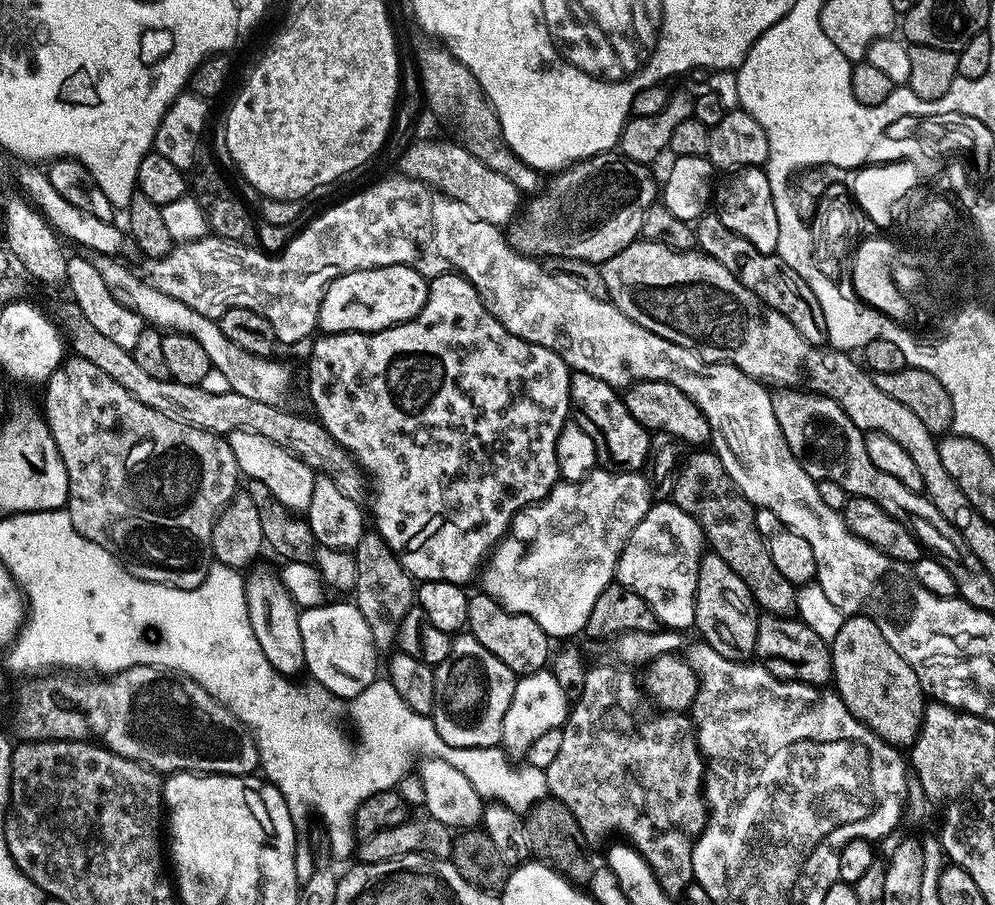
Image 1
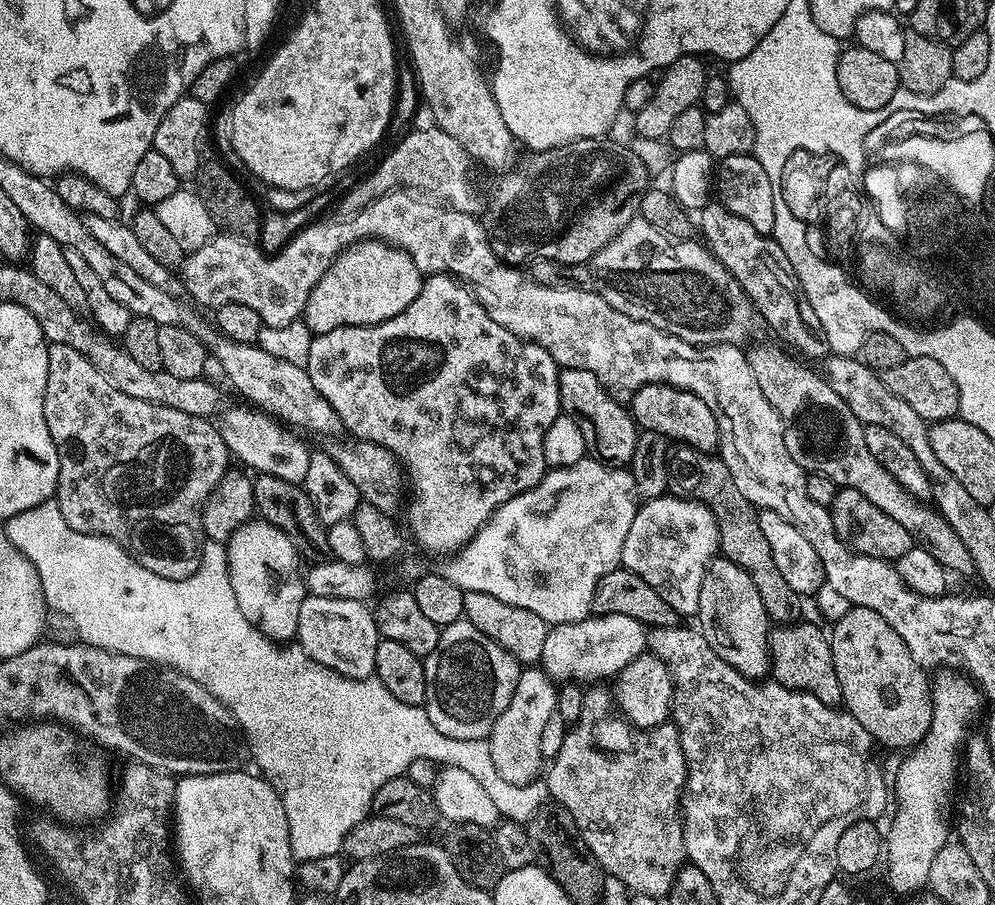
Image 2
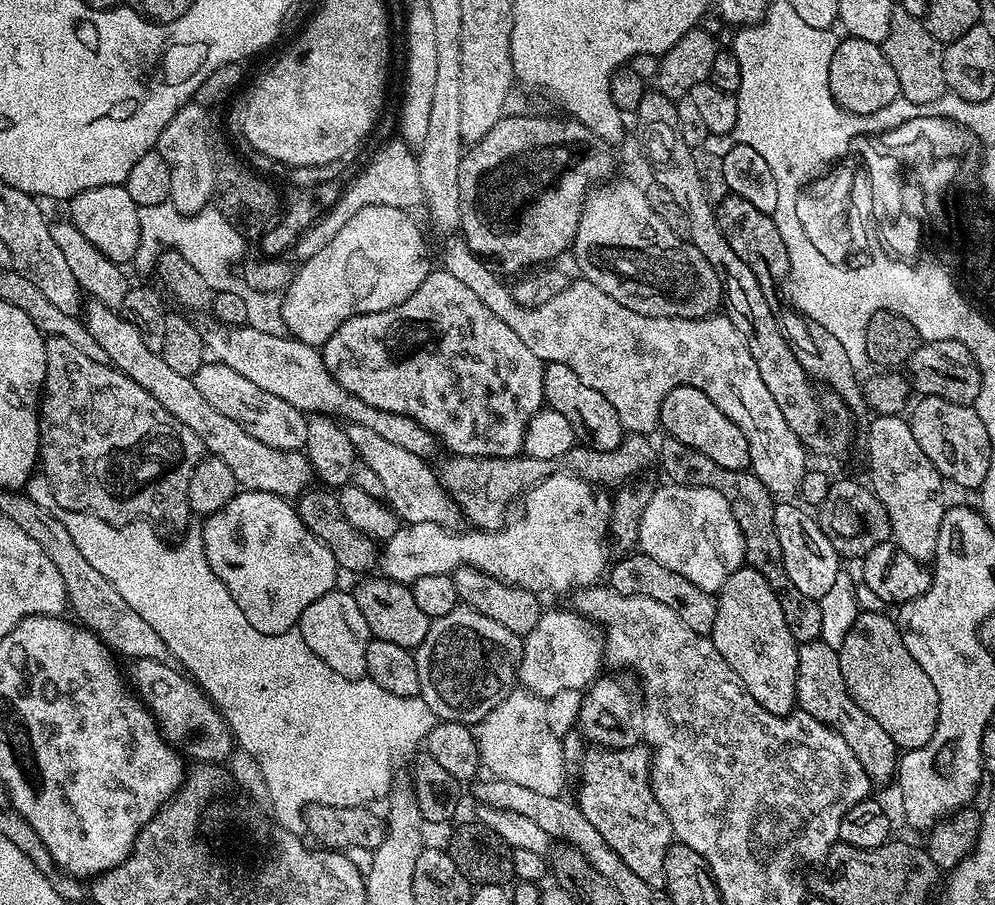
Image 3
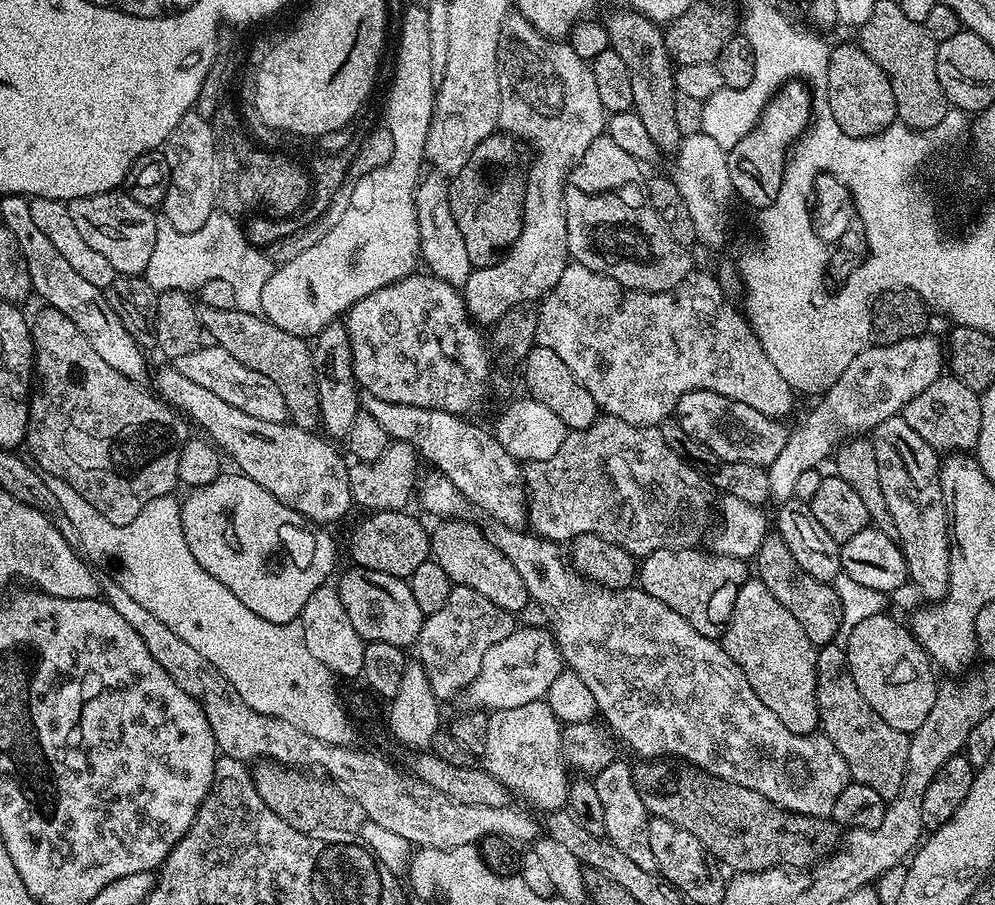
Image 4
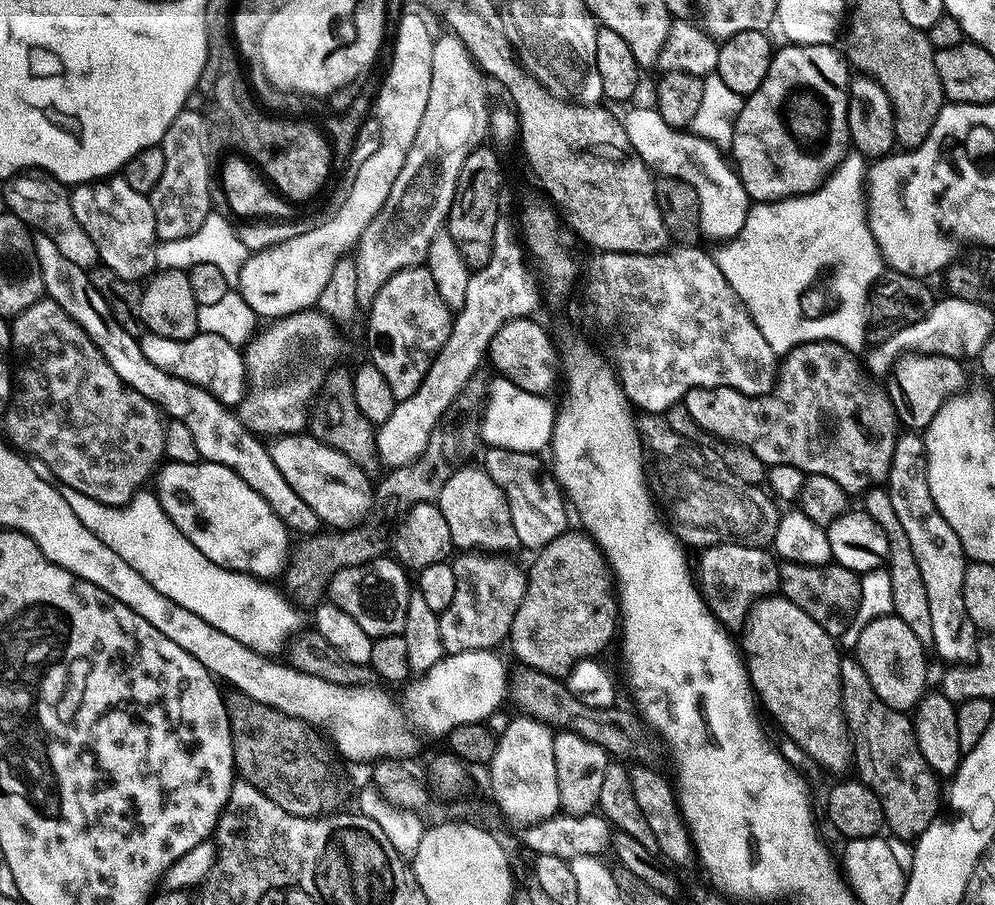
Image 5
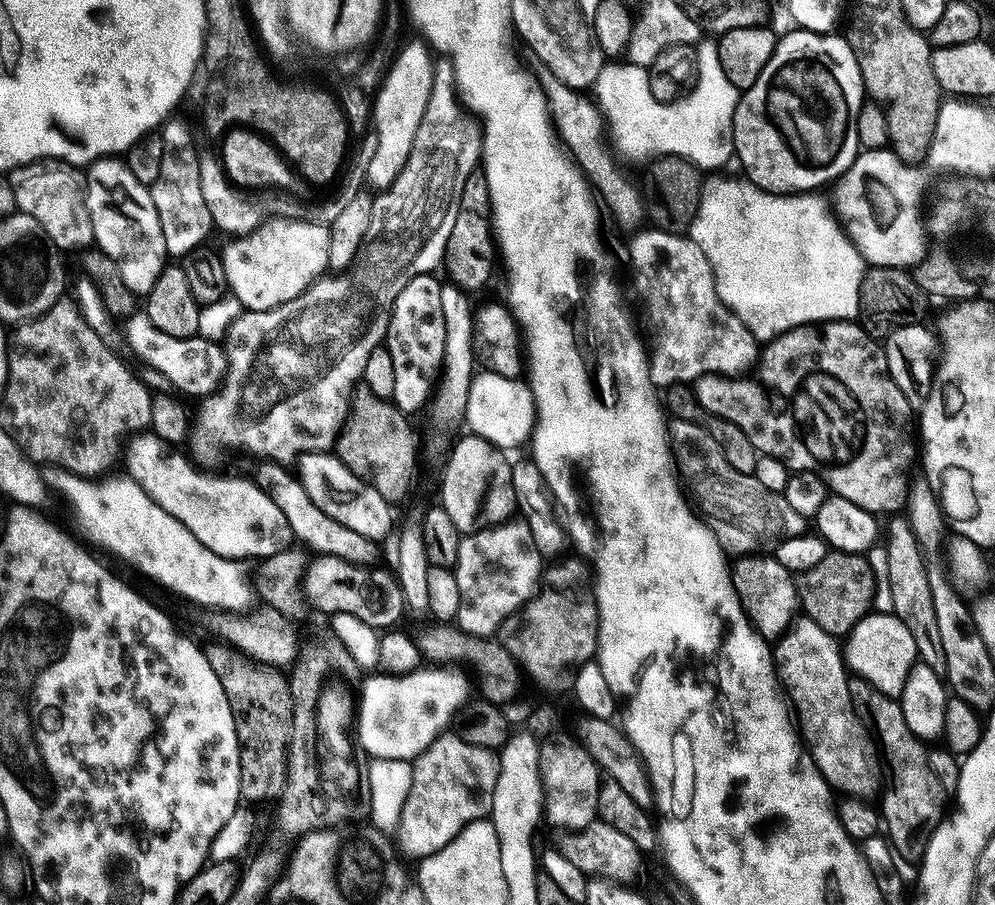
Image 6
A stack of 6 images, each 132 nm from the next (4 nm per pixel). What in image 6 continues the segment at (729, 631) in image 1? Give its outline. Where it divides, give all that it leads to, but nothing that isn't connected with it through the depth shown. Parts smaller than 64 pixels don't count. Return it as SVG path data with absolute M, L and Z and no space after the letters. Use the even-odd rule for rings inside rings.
M797 619L792 627L775 641L774 663L780 687L790 701L790 708L794 713L794 720L803 743L829 788L846 796L856 796L859 800L871 801L872 795L875 792L877 795L882 788L882 761L874 737L868 733L867 726L858 718L852 705L848 689L850 673L845 665L837 637L822 630L822 626L818 626L812 620Z

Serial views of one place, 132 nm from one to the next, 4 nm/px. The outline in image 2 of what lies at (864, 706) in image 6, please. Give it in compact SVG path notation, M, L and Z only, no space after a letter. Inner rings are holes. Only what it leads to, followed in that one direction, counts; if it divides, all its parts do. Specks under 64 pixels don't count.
M797 622L771 629L768 638L770 676L773 681L796 692L814 694L823 704L836 706L841 703L838 674L834 670L834 658L829 637L816 624Z

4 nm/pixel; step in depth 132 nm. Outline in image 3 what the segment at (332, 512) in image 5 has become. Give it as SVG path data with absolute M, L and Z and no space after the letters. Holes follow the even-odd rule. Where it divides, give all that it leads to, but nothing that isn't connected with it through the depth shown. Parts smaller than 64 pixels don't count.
M89 299L83 305L82 319L94 342L98 342L102 350L106 350L108 363L126 374L126 378L138 382L138 386L142 386L142 390L146 390L161 406L170 410L170 414L174 414L178 422L190 426L190 430L198 434L205 449L211 455L222 458L226 466L230 466L230 474L234 474L241 489L269 492L285 498L299 498L309 491L311 484L308 483L314 480L314 469L303 451L291 452L268 446L266 442L246 434L246 430L238 426L238 422L226 418L226 414L221 414L219 410L214 410L214 406L210 406L210 402L202 398L195 379L178 374L171 366L166 366L160 354L150 350L150 346L142 342L142 334L138 334L138 330L134 330L134 326L130 326L130 322L126 322L126 318L117 309Z

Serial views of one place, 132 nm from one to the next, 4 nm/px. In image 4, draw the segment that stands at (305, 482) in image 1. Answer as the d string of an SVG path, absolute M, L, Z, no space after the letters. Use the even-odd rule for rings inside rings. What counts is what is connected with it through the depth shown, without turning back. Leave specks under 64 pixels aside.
M201 346L198 350L194 350L194 354L186 354L175 360L174 366L186 378L190 378L190 382L198 382L198 386L206 386L206 390L218 394L222 402L262 422L283 424L289 419L285 399L282 398L282 390L278 390L275 382L250 370L250 366L242 366L242 362L238 362L238 358L230 358L226 350L215 346Z

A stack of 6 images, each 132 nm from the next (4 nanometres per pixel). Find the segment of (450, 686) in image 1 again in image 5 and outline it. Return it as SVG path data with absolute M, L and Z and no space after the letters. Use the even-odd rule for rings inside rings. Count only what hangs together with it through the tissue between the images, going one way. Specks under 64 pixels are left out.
M460 554L455 557L452 564L456 575L454 602L439 613L440 641L445 653L492 650L497 647L495 644L508 640L508 631L524 597L528 577L523 567L520 569L508 560L492 555Z

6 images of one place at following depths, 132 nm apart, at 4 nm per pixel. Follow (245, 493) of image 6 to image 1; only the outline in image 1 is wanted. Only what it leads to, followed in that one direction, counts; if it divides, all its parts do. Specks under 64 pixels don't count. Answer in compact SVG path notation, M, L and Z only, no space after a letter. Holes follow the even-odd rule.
M250 575L247 577L244 593L250 626L254 630L254 638L258 638L258 646L262 646L262 654L266 654L266 662L270 662L270 666L274 666L274 670L280 675L296 678L299 672L305 671L300 612L296 601L285 595L274 580L259 580Z

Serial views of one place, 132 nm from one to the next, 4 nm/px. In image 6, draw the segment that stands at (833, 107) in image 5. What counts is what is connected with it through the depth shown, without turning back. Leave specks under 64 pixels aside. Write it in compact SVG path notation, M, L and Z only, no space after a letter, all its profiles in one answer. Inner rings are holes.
M793 30L776 41L770 62L762 66L758 82L740 92L733 116L735 159L740 159L751 183L766 192L808 194L840 179L861 151L858 142L858 110L865 103L866 93L854 50L843 35Z

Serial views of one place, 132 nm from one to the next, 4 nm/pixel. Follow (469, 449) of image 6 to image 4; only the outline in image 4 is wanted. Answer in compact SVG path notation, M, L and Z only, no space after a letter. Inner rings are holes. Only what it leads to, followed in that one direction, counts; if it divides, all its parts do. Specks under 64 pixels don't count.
M448 518L437 532L430 536L430 556L446 570L446 574L452 580L453 585L461 584L470 590L478 590L484 598L490 598L502 610L513 614L520 614L524 607L529 607L530 597L526 590L526 582L518 578L518 570L514 570L510 558L502 554L502 550L496 547L491 539L488 540L468 520L461 518Z

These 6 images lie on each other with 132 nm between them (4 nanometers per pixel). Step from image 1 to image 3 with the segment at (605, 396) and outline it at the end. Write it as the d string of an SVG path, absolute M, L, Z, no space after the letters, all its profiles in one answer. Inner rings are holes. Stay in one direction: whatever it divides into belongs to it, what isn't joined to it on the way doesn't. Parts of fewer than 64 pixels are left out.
M562 362L545 363L542 386L545 405L569 420L573 428L582 433L583 443L589 448L595 451L613 451L623 442L626 429L614 406L610 406L610 402L606 402L606 398L598 394L598 390L586 386L586 382L582 382L582 378L578 378L578 374L570 370L570 366L562 366Z

